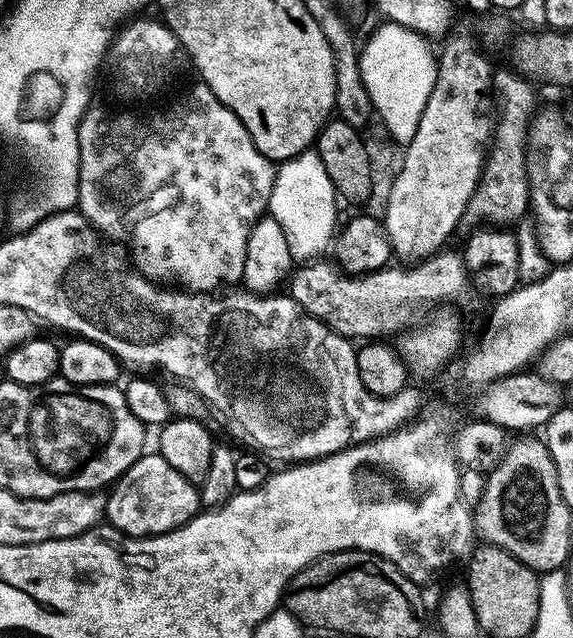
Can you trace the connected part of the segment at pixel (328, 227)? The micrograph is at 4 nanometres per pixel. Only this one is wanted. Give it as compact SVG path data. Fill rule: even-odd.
M316 150L304 151L277 165L268 212L284 230L285 241L295 261L313 261L321 257L318 255L329 244L331 247L340 224L338 204L340 200L332 186L332 178L328 178L328 170L324 170L324 162L320 162Z

